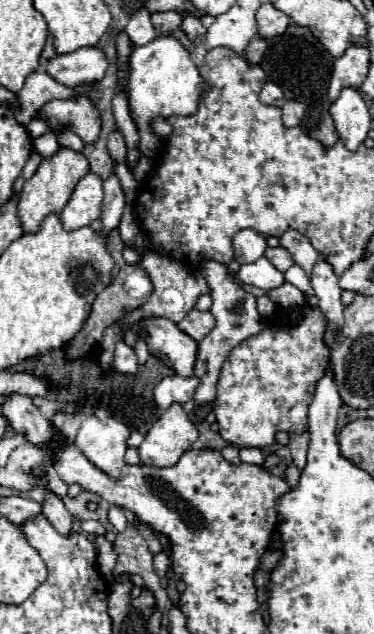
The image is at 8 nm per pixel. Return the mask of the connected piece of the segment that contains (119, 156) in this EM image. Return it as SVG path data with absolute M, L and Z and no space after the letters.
M113 131L107 139L107 151L113 161L117 163L127 163L127 145L121 135L121 131Z

